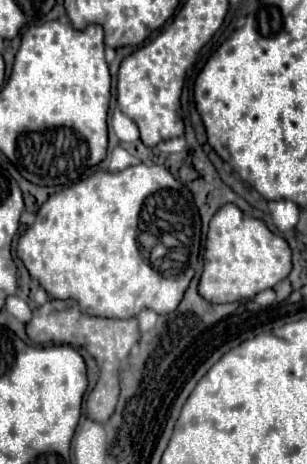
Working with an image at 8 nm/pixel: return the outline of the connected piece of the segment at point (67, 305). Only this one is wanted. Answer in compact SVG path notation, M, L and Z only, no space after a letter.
M48 300L44 306L34 310L32 320L26 324L26 334L36 344L68 344L70 342L78 348L86 348L94 356L94 360L100 366L100 380L86 402L86 412L88 412L88 418L92 418L94 422L100 422L100 424L108 422L116 410L116 402L120 394L120 386L118 386L120 364L140 338L138 320L136 318L128 318L128 320L92 318L82 314L74 300Z

